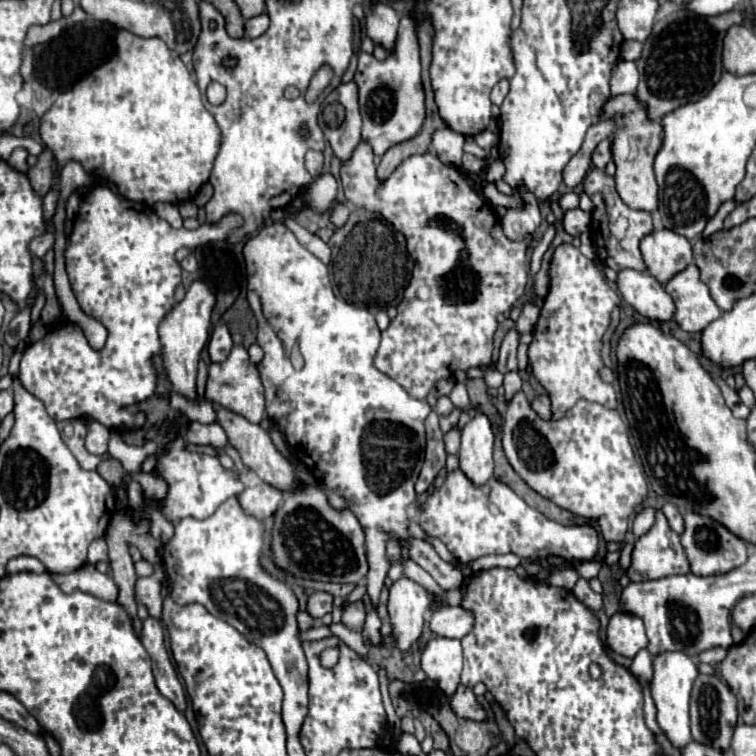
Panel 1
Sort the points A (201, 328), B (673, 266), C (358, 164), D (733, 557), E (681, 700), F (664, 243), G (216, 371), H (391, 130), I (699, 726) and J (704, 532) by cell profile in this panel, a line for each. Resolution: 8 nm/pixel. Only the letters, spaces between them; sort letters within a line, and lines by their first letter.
A
B F
C
D J
E
G
H
I

